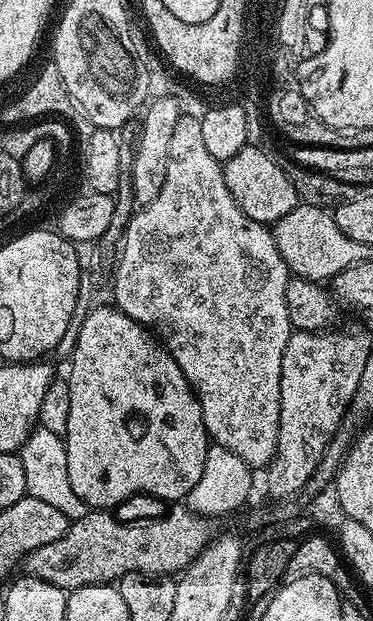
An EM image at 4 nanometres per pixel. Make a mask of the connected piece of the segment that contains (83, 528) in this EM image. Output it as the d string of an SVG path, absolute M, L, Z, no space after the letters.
M181 503L174 504L170 509L173 510L162 517L145 517L142 521L116 521L112 512L90 511L83 515L83 519L69 522L69 529L63 535L63 539L55 539L55 543L46 543L44 547L28 553L23 562L24 572L30 577L44 579L47 583L66 591L88 585L116 583L128 573L180 574L209 544L210 522Z

